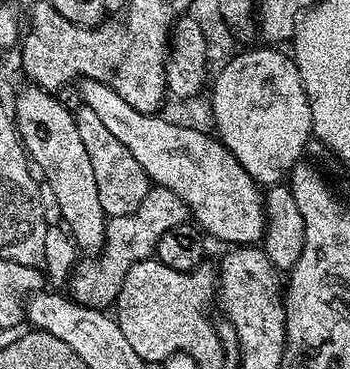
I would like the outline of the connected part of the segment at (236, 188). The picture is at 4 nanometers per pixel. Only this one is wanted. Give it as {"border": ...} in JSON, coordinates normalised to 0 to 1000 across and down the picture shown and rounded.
{"border":[[[263,209],[223,222],[237,285],[277,301],[289,333],[403,442],[423,493],[471,507],[534,556],[534,575],[554,607],[594,645],[651,653],[660,669],[717,669],[749,656],[757,626],[751,580],[754,515],[677,442],[677,431],[600,358],[543,350],[500,328],[474,328],[466,312],[406,306],[369,290],[323,236],[269,220]]]}

